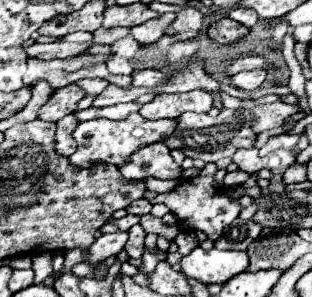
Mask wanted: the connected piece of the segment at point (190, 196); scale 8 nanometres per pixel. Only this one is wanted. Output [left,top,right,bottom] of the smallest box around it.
[144,163,242,241]

